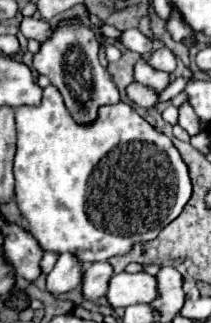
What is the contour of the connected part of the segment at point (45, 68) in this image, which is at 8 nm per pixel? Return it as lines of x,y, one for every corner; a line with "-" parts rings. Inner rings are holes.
64,18
52,28
48,40
40,42
40,50
34,54
34,68
38,74
48,76
50,82
62,92
66,108
76,122
92,122
98,106
120,100
118,86
98,62
98,42
94,30
82,24
78,18

